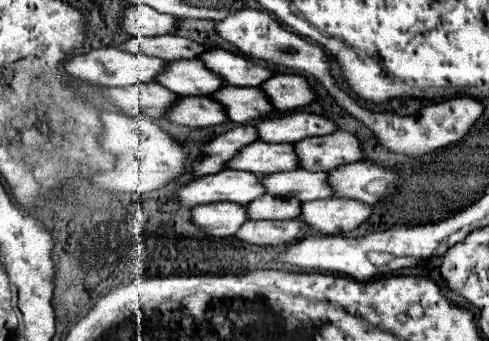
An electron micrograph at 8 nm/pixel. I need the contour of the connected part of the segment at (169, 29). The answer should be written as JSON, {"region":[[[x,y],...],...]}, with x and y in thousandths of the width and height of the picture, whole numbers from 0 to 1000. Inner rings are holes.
{"region":[[[268,18],[256,29],[252,82],[268,106],[337,106],[358,100],[366,70],[362,53],[346,41],[325,41],[305,18]]]}

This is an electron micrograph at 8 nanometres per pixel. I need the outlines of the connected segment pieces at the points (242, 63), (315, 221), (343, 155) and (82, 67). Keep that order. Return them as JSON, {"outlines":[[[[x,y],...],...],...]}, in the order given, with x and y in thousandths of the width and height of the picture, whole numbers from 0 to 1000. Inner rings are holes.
{"outlines":[[[[452,141],[423,147],[411,164],[411,176],[419,182],[427,205],[444,211],[472,252],[530,258],[538,235],[550,235],[550,223],[562,217],[554,194],[538,194],[497,158],[481,158],[481,152],[452,147]]],[[[640,587],[620,592],[616,639],[636,680],[652,686],[714,686],[738,663],[763,628],[763,604],[738,598],[738,587]]],[[[706,381],[669,399],[624,405],[603,422],[616,493],[636,504],[677,504],[681,493],[738,469],[738,411]]],[[[202,141],[202,147],[186,147],[178,158],[153,164],[133,188],[133,205],[153,223],[166,229],[174,240],[186,246],[207,246],[207,252],[239,252],[239,258],[256,258],[256,252],[272,252],[284,240],[317,240],[321,223],[329,217],[329,199],[337,199],[337,176],[317,170],[317,164],[288,164],[288,158],[268,158],[243,141]]]]}

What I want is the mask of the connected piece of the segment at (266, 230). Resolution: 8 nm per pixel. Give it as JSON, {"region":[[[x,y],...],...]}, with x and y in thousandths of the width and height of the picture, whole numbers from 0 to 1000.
{"region":[[[611,639],[558,651],[558,645],[505,645],[493,674],[481,686],[485,698],[509,716],[534,721],[571,721],[571,716],[599,716],[628,686],[624,657]]]}

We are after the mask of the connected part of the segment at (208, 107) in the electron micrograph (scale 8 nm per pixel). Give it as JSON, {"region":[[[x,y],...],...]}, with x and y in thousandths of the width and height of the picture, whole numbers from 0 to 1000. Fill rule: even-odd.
{"region":[[[374,282],[366,299],[346,323],[342,346],[358,364],[391,370],[391,375],[419,375],[468,358],[452,305],[440,305],[436,287],[419,282]]]}

